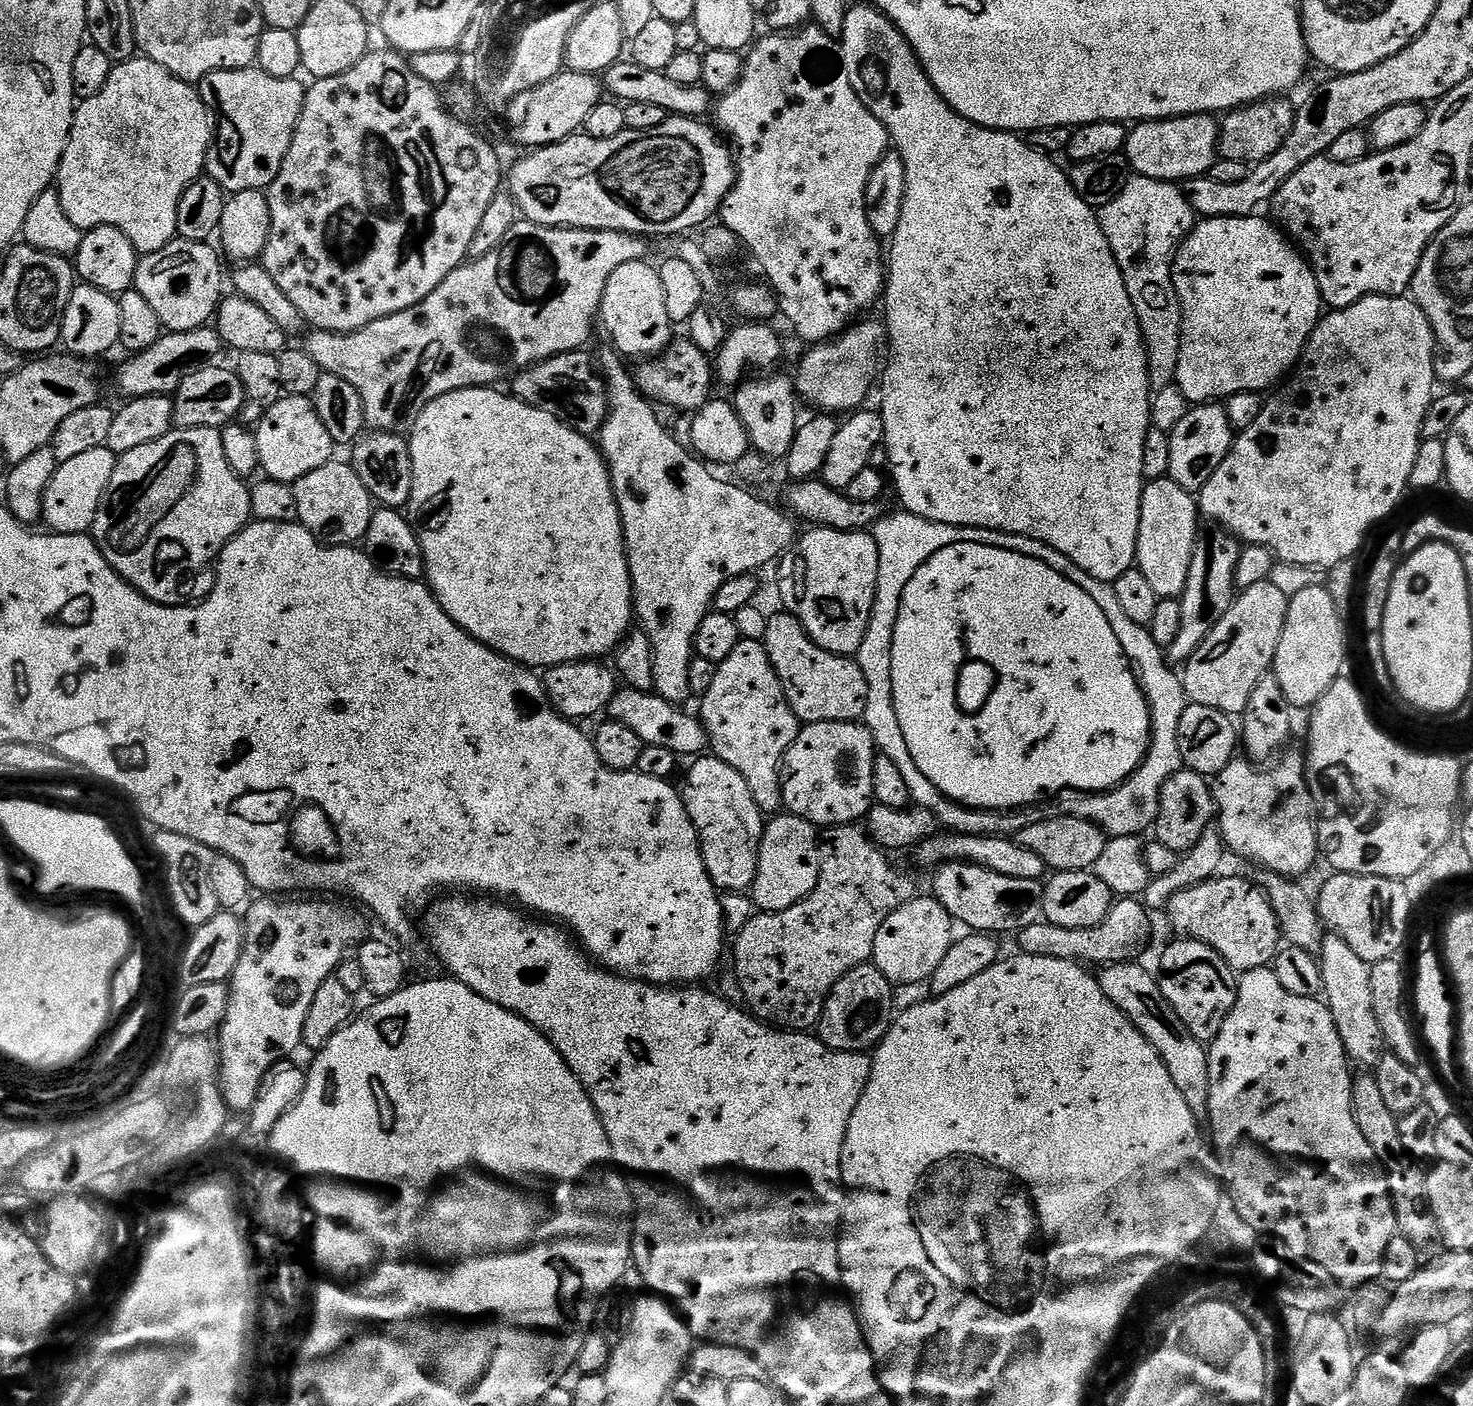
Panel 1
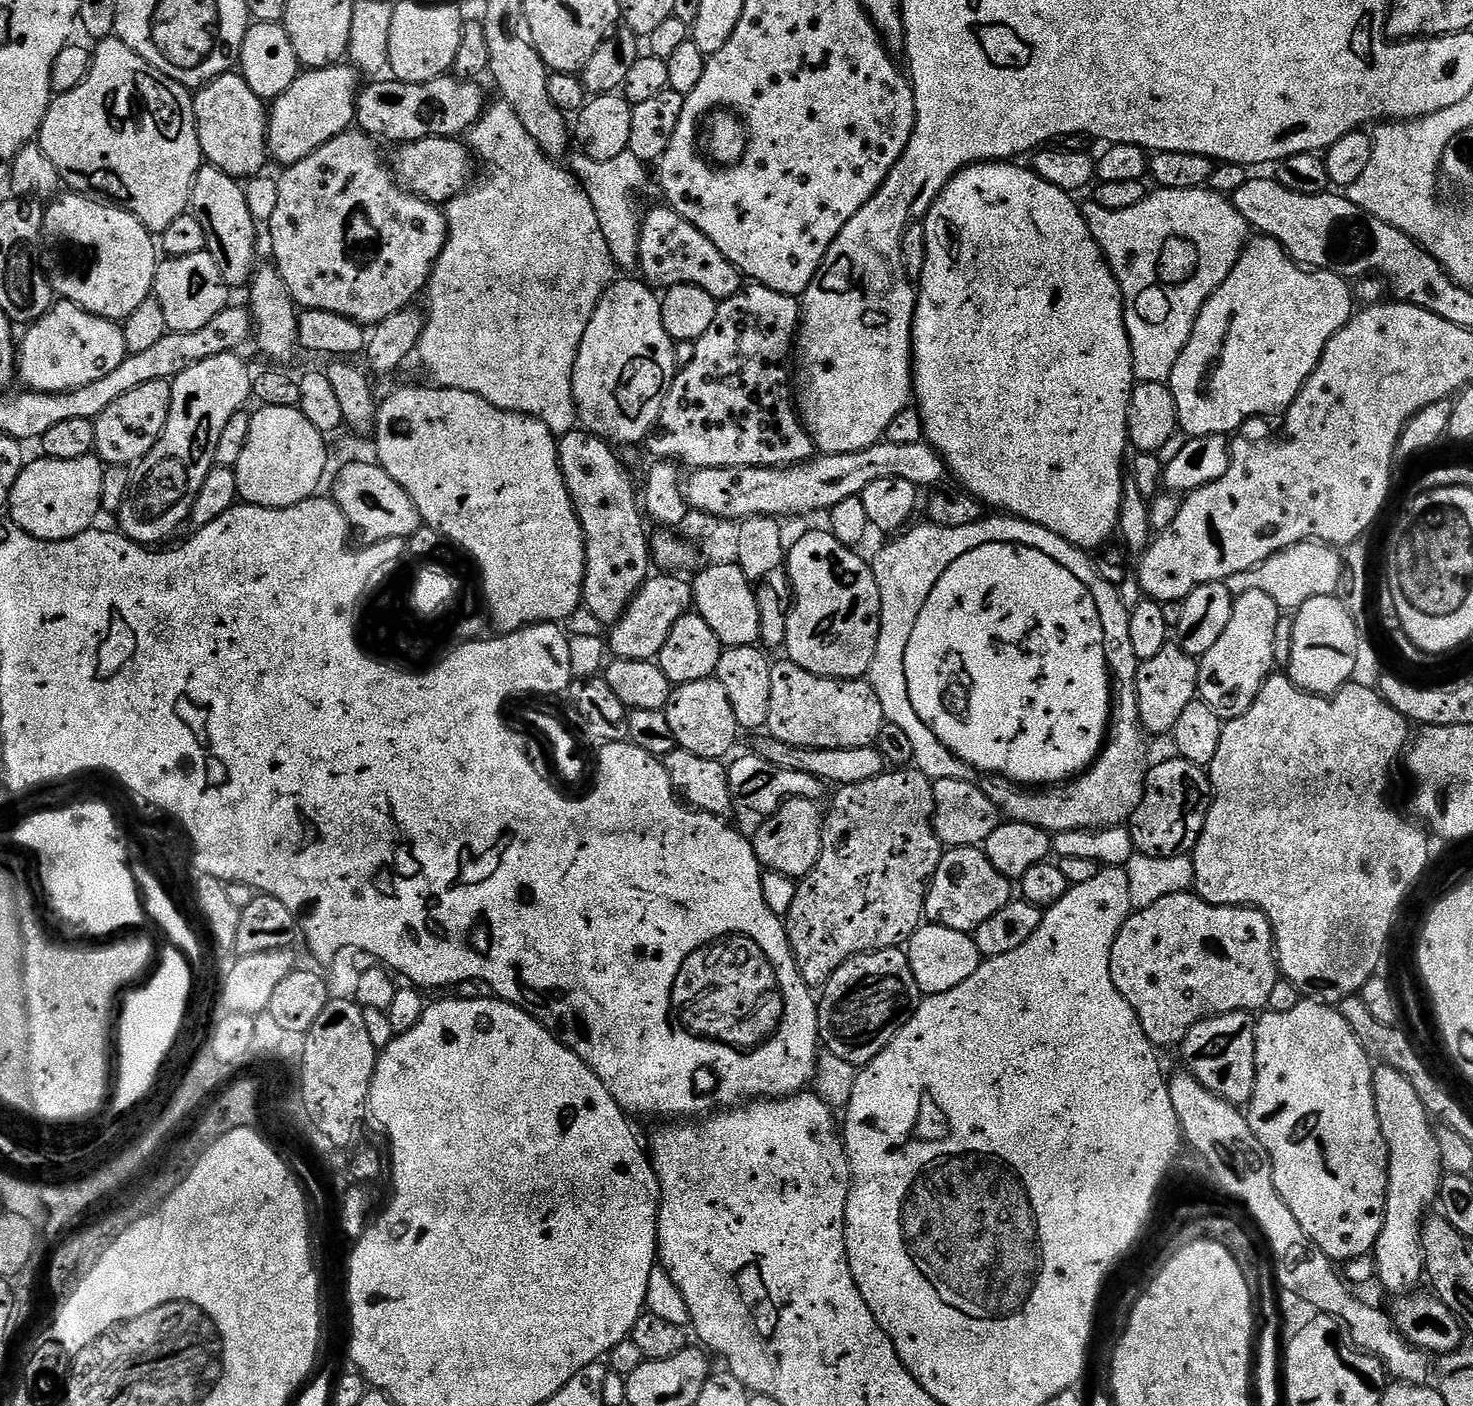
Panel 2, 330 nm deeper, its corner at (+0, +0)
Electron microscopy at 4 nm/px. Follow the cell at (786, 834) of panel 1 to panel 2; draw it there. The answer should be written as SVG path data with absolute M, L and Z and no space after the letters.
M794 798L785 800L778 811L761 819L760 829L751 837L756 857L767 871L786 874L793 878L803 878L814 870L822 850L824 818L821 805L814 800Z

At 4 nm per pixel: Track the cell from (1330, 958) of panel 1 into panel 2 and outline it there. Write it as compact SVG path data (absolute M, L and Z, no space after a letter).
M1380 1064L1373 1071L1374 1106L1378 1114L1378 1126L1382 1130L1382 1138L1388 1147L1388 1197L1386 1198L1386 1214L1382 1234L1378 1234L1378 1242L1374 1249L1376 1261L1376 1280L1391 1294L1407 1294L1417 1287L1419 1280L1425 1279L1424 1257L1420 1251L1420 1229L1426 1219L1424 1208L1437 1203L1440 1195L1442 1169L1440 1165L1439 1142L1437 1133L1432 1128L1430 1113L1422 1102L1418 1090L1402 1073L1388 1064Z

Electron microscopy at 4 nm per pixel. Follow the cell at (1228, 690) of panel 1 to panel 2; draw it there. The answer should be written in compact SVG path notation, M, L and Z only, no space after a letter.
M1250 590L1246 594L1235 597L1232 602L1230 622L1226 625L1222 638L1218 638L1214 647L1206 650L1206 654L1199 657L1199 699L1203 700L1206 706L1210 706L1210 710L1214 710L1214 714L1218 714L1221 721L1227 722L1244 716L1246 710L1250 710L1250 706L1254 706L1254 702L1269 676L1273 675L1274 630L1278 626L1278 618L1281 615L1282 609L1274 602L1274 598L1270 598L1270 594L1262 594L1262 590Z

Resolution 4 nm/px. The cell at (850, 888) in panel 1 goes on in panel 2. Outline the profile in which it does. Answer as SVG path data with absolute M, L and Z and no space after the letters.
M915 766L905 767L903 770L885 770L878 778L870 778L866 782L846 784L839 789L840 792L832 800L832 805L823 813L824 833L822 834L822 850L814 870L810 870L808 876L803 877L796 885L794 906L790 906L786 917L788 929L788 941L792 947L792 953L796 956L796 965L809 988L813 990L823 989L831 976L840 969L852 956L858 956L861 952L877 952L883 948L900 948L907 945L908 939L913 936L917 928L925 919L924 899L928 897L928 886L931 884L934 874L940 865L942 845L935 826L932 825L932 817L936 814L934 806L933 781L926 778Z

